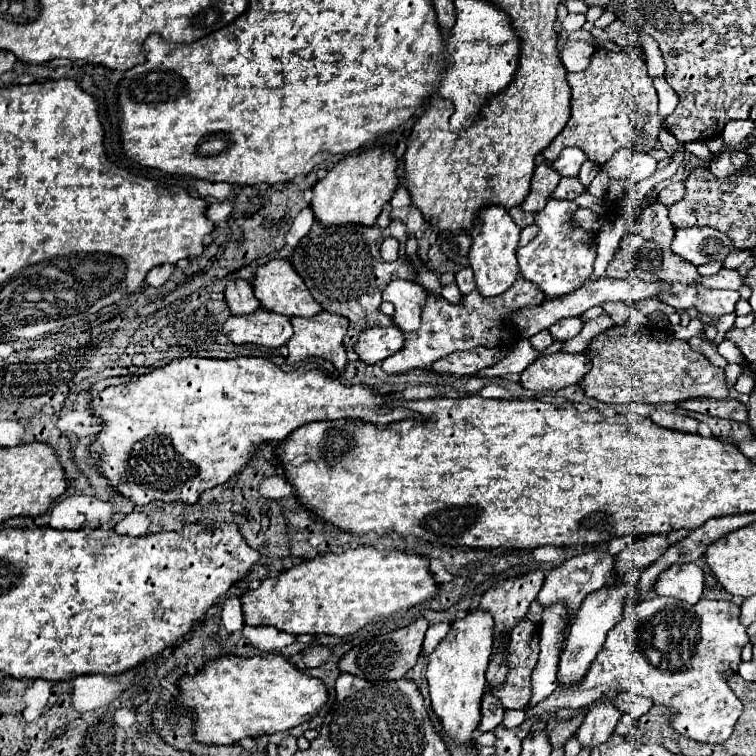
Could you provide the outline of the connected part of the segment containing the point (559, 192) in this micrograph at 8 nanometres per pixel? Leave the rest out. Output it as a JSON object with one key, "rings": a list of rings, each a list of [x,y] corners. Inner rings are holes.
{"rings":[[[562,177],[556,191],[552,193],[552,197],[556,197],[556,199],[576,199],[580,193],[584,193],[584,187],[578,181],[578,177]]]}

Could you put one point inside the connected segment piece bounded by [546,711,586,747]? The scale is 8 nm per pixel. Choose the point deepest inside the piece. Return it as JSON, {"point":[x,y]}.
{"point":[559,732]}

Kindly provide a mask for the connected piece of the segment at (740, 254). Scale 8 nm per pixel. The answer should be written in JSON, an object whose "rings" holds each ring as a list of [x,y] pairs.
{"rings":[[[735,250],[723,261],[723,268],[737,269],[746,259],[751,256],[749,250]]]}

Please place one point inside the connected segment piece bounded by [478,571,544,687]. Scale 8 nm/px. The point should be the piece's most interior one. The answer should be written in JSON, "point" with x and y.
{"point":[507,603]}

